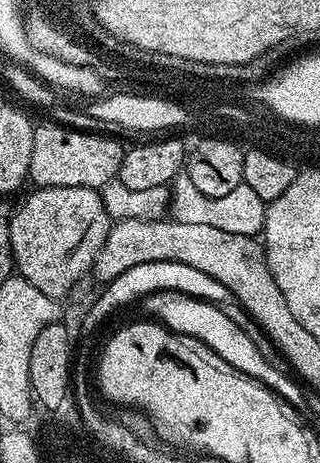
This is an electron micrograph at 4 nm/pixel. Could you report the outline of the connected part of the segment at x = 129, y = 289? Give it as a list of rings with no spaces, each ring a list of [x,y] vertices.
[[[164,261],[141,263],[129,271],[121,271],[121,275],[117,275],[117,279],[106,282],[100,289],[103,290],[100,291],[99,298],[88,307],[87,314],[83,317],[83,325],[87,329],[97,328],[106,317],[113,316],[118,309],[123,309],[126,305],[134,306],[150,293],[160,293],[161,291],[184,293],[190,297],[213,303],[218,309],[225,311],[225,315],[229,315],[229,319],[233,319],[233,323],[237,323],[242,329],[250,330],[253,325],[249,314],[231,296],[229,287],[225,287],[222,283],[217,283],[217,279],[212,279],[209,275],[197,271],[197,267],[189,267],[189,263],[165,263]]]

